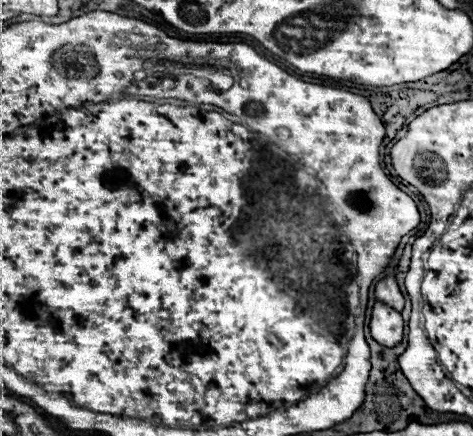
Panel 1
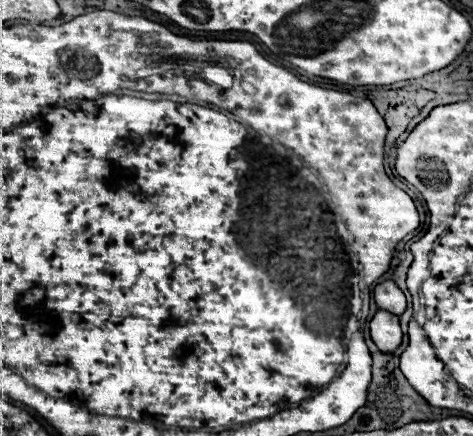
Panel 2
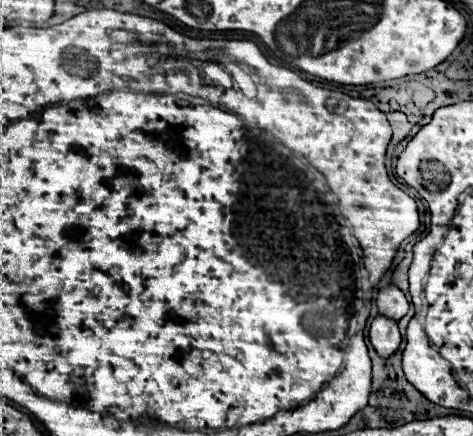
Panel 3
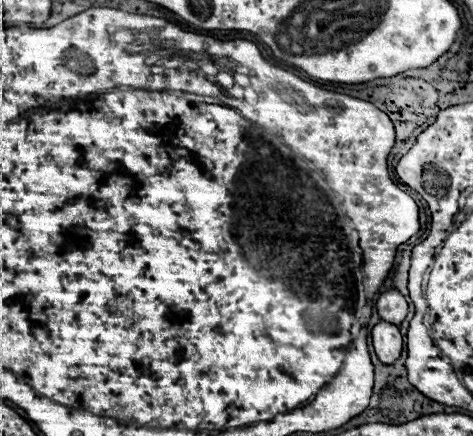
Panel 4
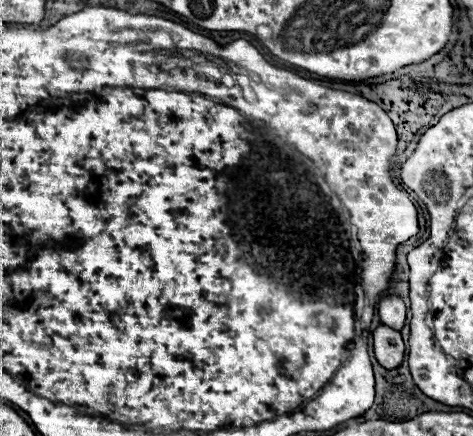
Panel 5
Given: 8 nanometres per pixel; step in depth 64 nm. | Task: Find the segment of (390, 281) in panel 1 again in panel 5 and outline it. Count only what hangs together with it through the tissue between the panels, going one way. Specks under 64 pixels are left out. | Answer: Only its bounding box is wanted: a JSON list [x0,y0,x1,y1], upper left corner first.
[378,296,406,330]

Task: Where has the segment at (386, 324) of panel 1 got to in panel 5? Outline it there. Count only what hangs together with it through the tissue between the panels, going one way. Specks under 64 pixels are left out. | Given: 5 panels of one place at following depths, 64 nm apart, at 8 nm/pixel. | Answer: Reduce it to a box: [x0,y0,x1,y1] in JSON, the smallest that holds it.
[374,326,404,370]

